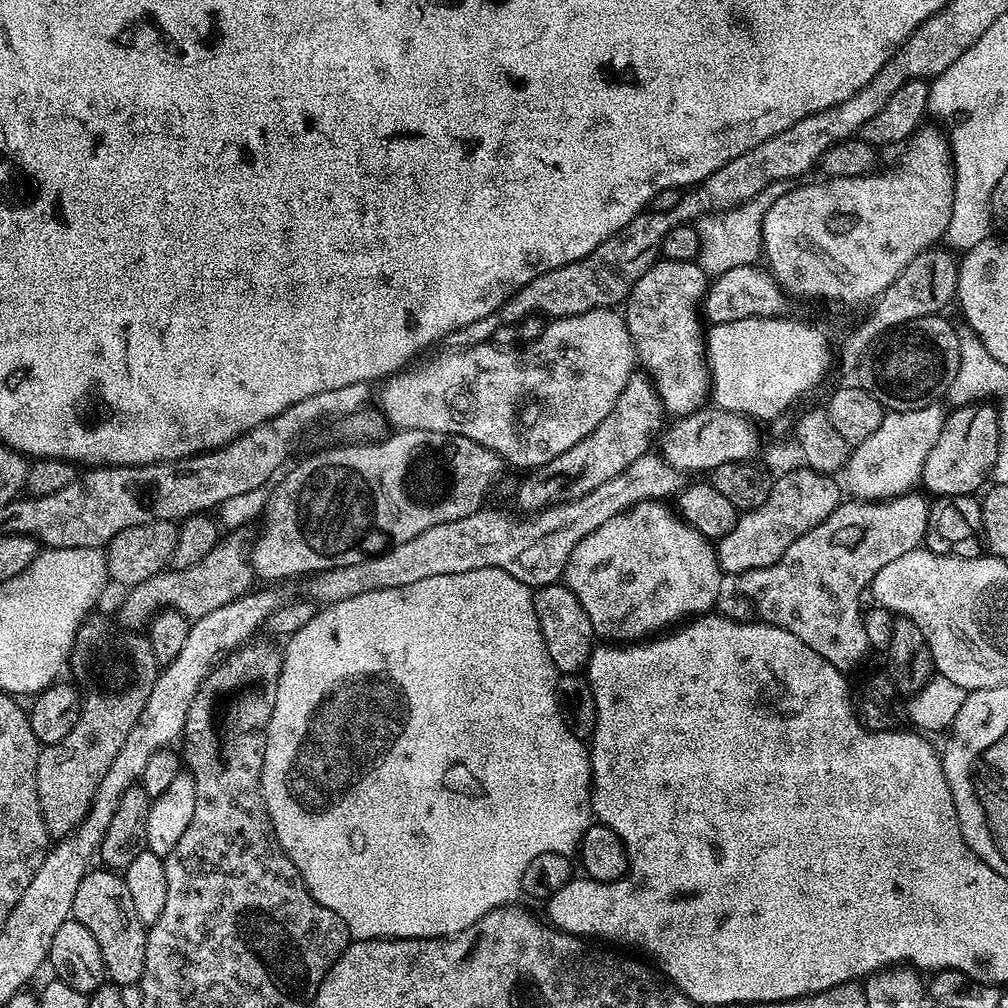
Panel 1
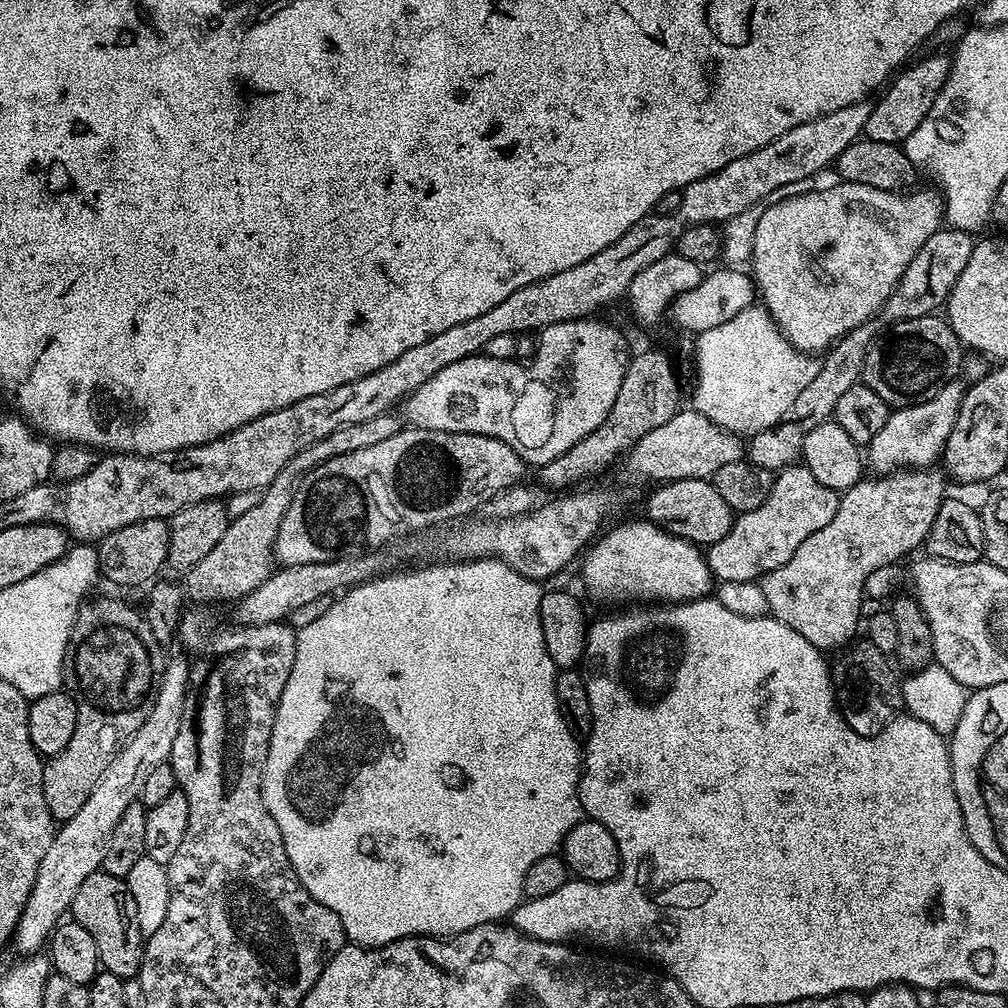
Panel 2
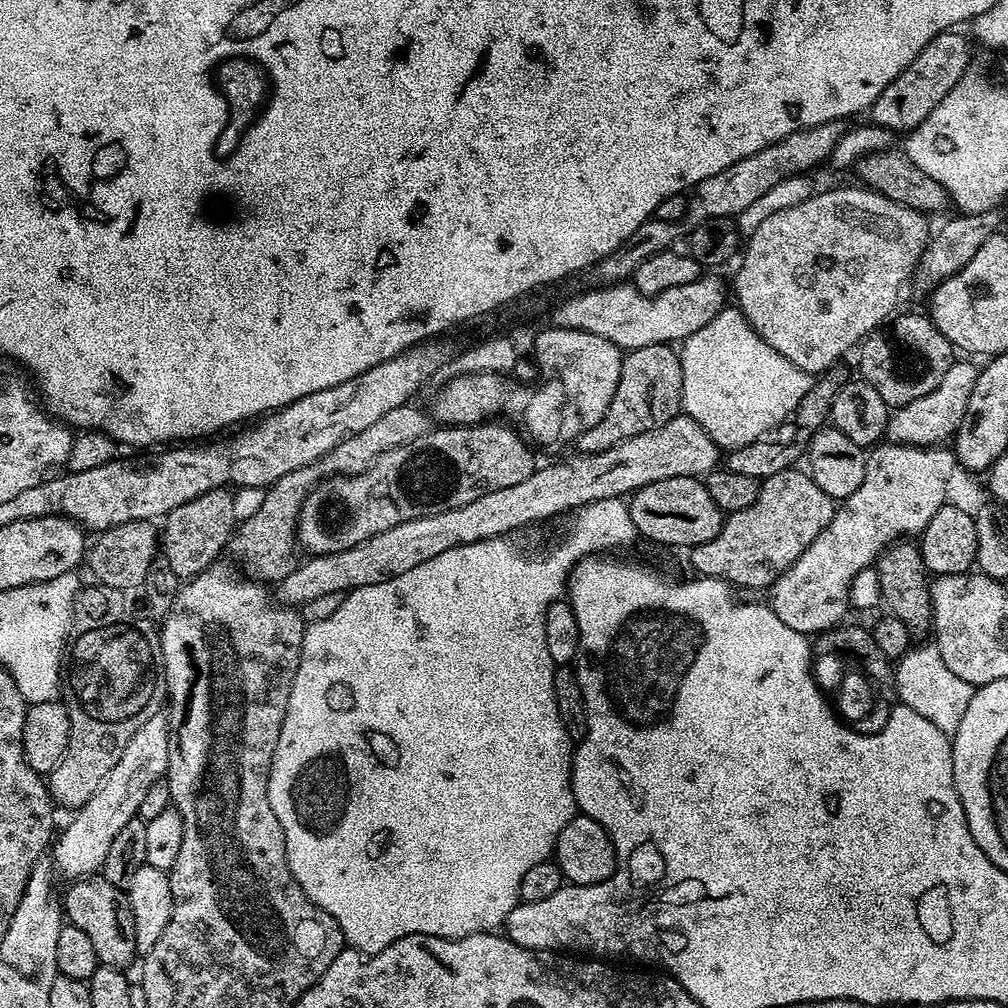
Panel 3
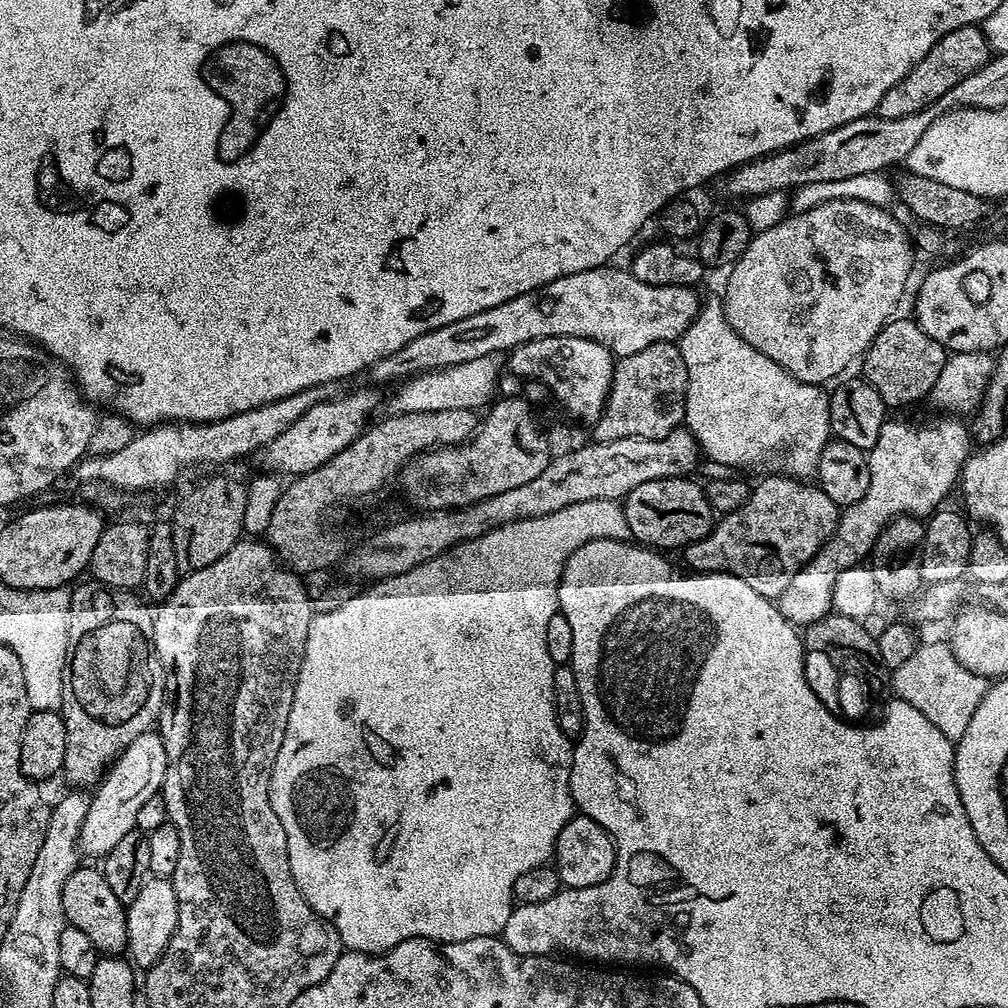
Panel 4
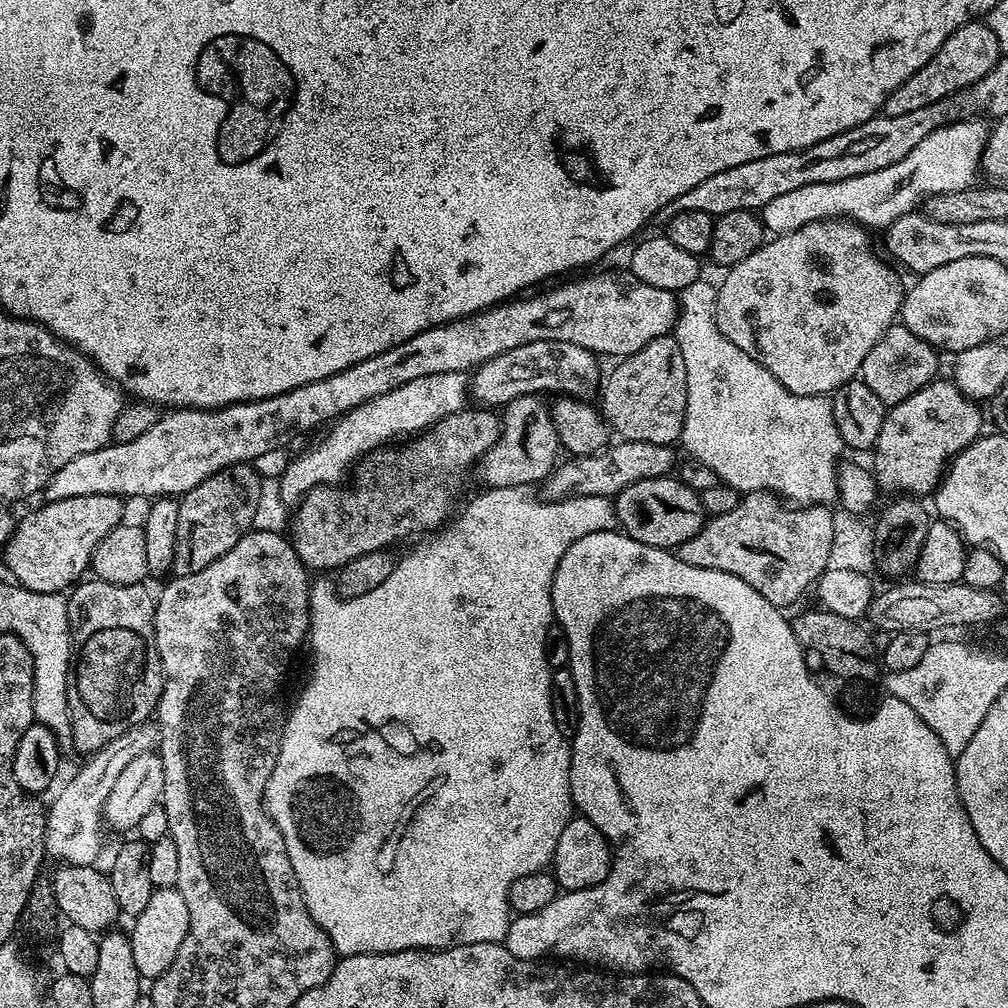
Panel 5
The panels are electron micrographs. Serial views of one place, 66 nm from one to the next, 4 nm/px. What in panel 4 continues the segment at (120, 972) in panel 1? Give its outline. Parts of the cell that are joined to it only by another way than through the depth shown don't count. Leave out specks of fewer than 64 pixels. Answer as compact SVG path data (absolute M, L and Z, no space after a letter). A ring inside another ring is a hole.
M78 866L68 875L62 886L62 910L65 921L71 927L82 930L90 942L94 942L97 952L101 954L120 954L127 949L126 906L110 890L110 882L106 882L103 871L99 867L84 868Z

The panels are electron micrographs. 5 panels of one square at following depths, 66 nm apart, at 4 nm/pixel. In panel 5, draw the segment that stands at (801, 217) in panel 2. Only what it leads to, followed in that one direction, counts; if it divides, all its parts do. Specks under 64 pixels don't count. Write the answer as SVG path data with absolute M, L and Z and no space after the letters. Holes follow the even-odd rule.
M844 218L810 222L793 232L773 235L761 248L754 250L754 254L750 254L750 258L742 258L742 262L731 265L725 271L728 273L724 276L724 285L721 283L716 289L718 330L722 330L722 334L726 338L730 338L730 342L734 342L734 346L738 346L738 350L750 354L750 358L754 358L759 364L766 366L766 370L770 370L770 374L774 374L774 378L778 378L778 382L782 382L782 386L786 386L786 390L799 396L828 396L838 391L846 381L853 379L859 373L862 362L866 358L866 354L870 354L874 342L878 342L878 338L882 338L882 334L891 324L897 323L900 304L904 300L906 291L905 285L900 285L900 280L896 277L897 269L887 259L879 260L872 253L872 240L868 236L871 236L869 229Z

